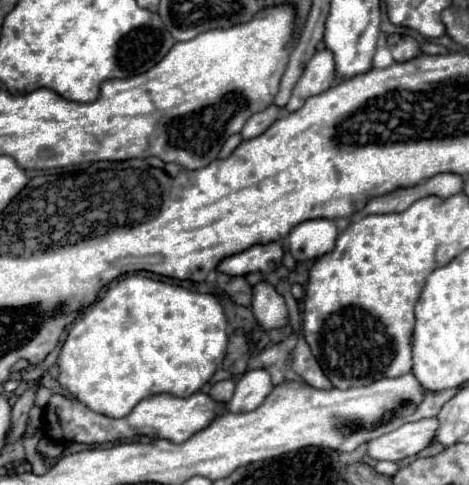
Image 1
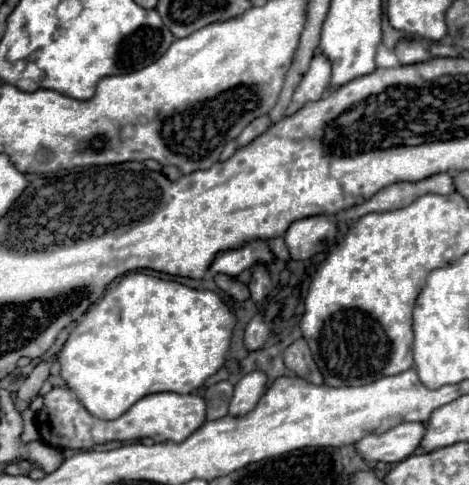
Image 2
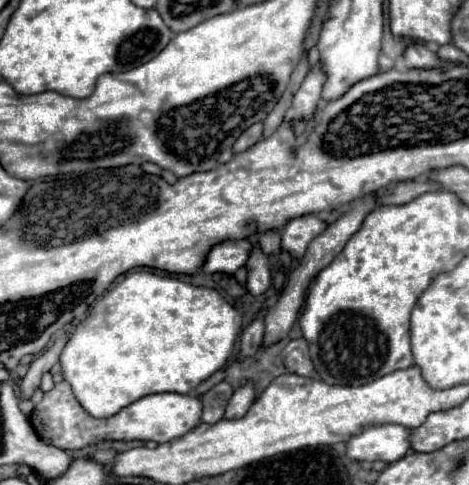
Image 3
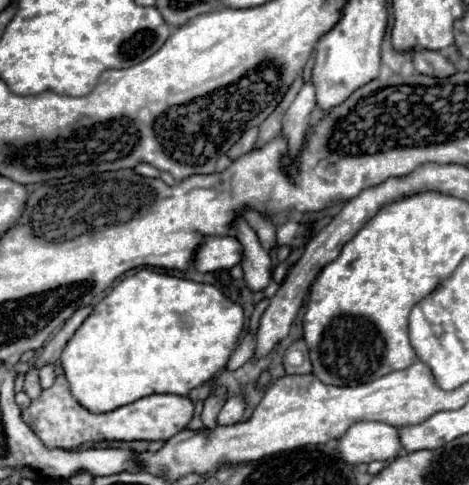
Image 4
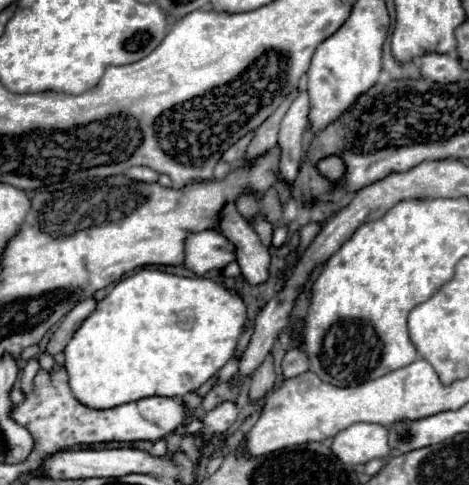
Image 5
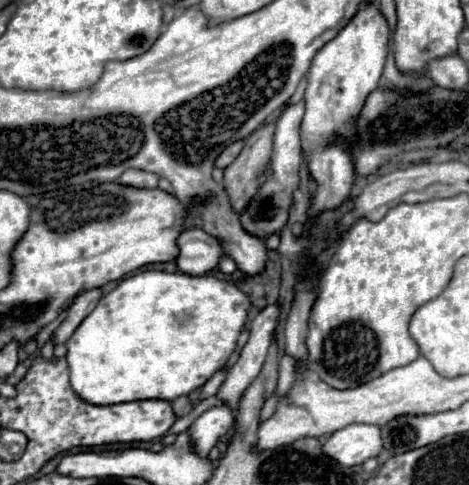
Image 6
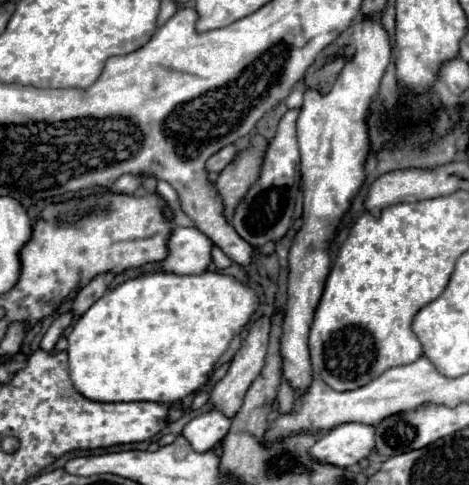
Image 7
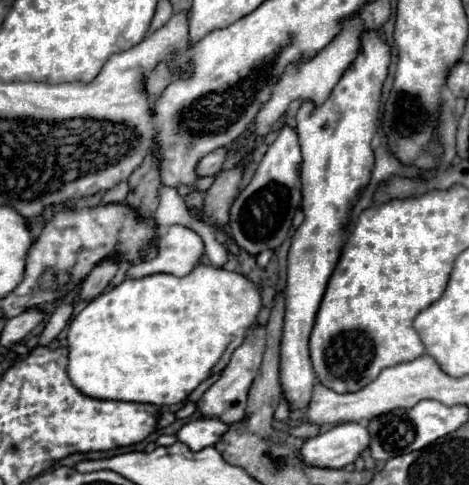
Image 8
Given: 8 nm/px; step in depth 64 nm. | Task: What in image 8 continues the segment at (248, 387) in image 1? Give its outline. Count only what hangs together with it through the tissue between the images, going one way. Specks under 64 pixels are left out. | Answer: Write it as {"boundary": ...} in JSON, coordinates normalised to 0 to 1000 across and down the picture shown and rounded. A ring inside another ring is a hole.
{"boundary":[[[418,862],[380,887],[375,907],[397,915],[409,932],[426,932],[443,920],[456,920],[482,887],[486,887],[486,874],[461,862]]]}

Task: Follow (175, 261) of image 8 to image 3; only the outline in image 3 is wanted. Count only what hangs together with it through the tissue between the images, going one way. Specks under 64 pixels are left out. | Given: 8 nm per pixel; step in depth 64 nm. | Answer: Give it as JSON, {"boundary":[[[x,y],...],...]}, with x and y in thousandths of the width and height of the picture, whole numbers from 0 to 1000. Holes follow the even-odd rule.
{"boundary":[[[478,495],[448,511],[431,544],[431,557],[443,565],[456,565],[456,561],[499,565],[507,553],[525,544],[533,511],[537,507],[525,495]]]}

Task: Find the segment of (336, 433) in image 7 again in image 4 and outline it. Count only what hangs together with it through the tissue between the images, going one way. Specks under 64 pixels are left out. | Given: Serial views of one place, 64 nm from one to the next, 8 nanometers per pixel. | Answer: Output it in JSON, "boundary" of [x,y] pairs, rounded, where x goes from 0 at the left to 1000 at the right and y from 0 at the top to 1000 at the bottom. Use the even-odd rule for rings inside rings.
{"boundary":[[[810,870],[751,874],[742,891],[721,903],[725,940],[742,957],[785,957],[797,948],[840,948],[849,940],[853,907],[844,907],[844,882]]]}

